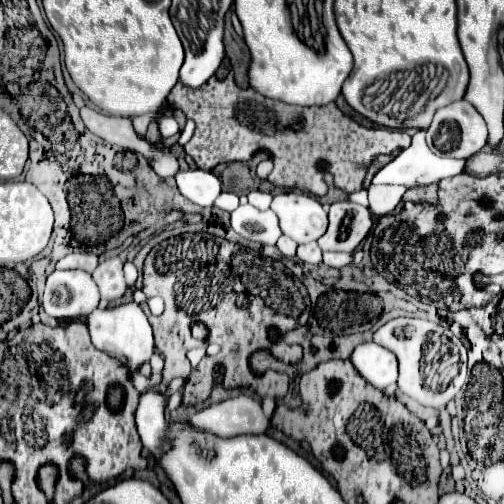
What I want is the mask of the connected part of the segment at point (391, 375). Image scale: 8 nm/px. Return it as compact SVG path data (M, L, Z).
M374 341L360 343L352 351L350 361L356 367L356 371L360 371L360 375L380 391L394 385L398 379L396 355L392 351L380 347Z

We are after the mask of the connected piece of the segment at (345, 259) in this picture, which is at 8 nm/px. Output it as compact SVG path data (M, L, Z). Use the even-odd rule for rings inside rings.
M326 251L326 253L324 253L324 263L326 263L328 267L342 269L342 267L346 267L346 265L352 263L352 255L344 255L344 253L330 253L330 251Z

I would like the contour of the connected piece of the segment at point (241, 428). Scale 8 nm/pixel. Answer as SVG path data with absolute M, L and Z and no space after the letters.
M238 395L210 405L208 409L192 415L188 421L196 429L210 431L220 437L236 437L242 433L260 435L270 427L270 419L264 415L260 401L248 395Z

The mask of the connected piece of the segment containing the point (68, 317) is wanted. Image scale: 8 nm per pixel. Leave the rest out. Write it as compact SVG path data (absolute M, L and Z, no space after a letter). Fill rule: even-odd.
M54 271L42 295L44 311L58 321L74 321L90 315L100 301L98 287L86 271Z

